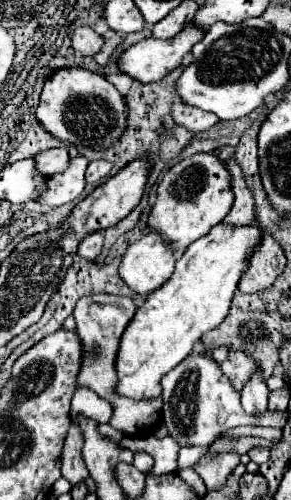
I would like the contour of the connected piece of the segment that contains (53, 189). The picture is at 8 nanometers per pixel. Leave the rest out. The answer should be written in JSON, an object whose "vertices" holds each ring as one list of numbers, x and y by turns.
{"vertices":[[77,155,69,161,69,167,63,173,51,175,47,179,45,191,37,197,37,203,45,207,59,207,77,199,85,187,85,169,89,161,83,155]]}

